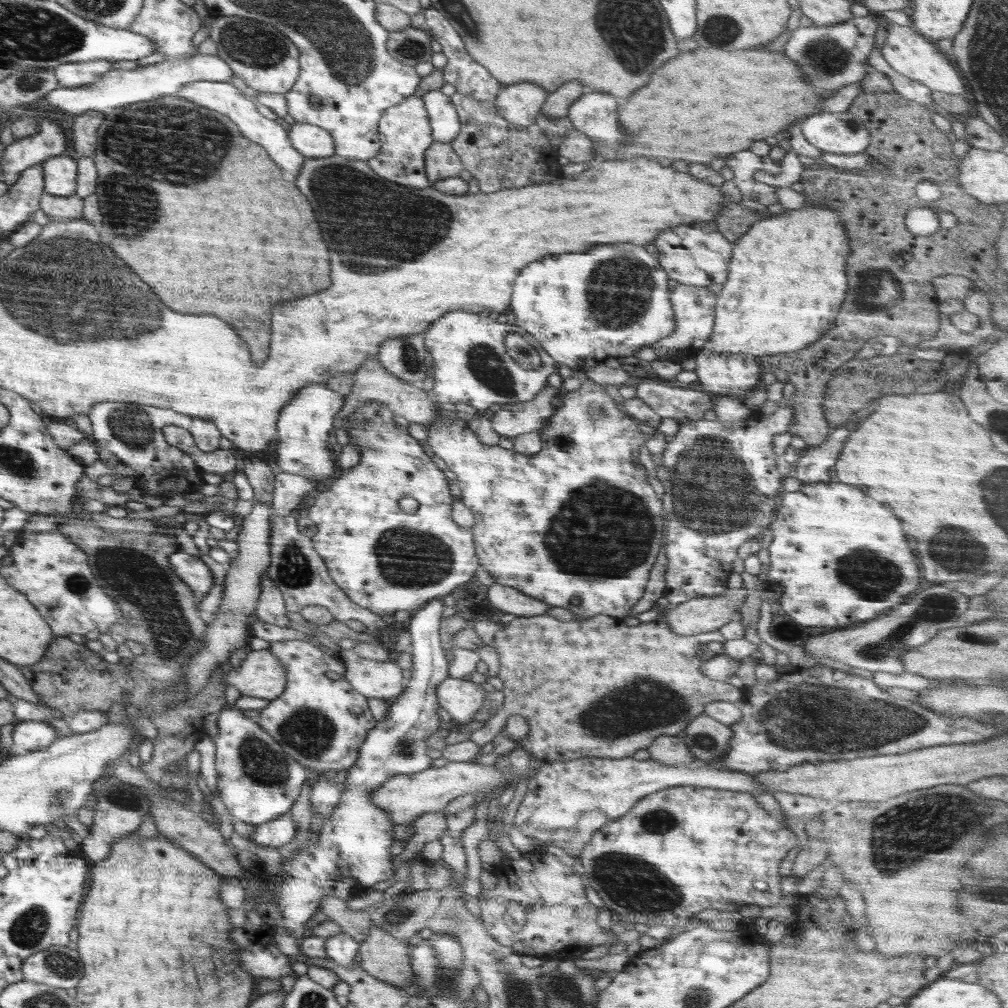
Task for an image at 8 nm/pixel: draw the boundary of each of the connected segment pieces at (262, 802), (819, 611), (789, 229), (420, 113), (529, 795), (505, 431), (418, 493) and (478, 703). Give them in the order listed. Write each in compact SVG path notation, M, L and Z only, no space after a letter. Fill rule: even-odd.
M224 705L217 715L218 734L212 737L216 746L217 786L229 816L254 826L279 818L298 799L307 769L288 756L256 719L246 717L238 705Z
M822 482L816 484L802 484L796 492L783 492L782 502L777 507L775 517L769 524L769 533L772 534L772 542L768 547L770 552L770 565L768 566L768 585L780 596L781 612L784 612L797 624L802 626L830 626L830 628L844 628L844 626L854 626L854 624L865 623L874 620L877 616L886 613L898 606L904 604L906 596L912 594L920 586L920 570L918 562L914 558L914 552L908 546L908 540L902 530L902 522L892 514L892 510L872 498L868 498L858 487L850 486L840 482Z
M805 201L799 209L763 217L733 243L728 276L716 297L712 333L702 350L718 355L751 355L754 359L762 359L800 351L833 328L848 292L846 255L851 251L848 232L836 212Z
M412 95L400 104L387 108L377 130L382 147L376 157L368 159L368 166L378 176L405 187L417 189L430 187L431 184L428 182L425 170L425 152L434 140L424 101L420 97Z
M582 757L573 761L546 763L531 774L516 812L515 825L533 842L555 845L580 860L581 851L591 835L626 814L643 796L678 785L764 793L764 787L756 783L752 776L753 773L720 769L704 763L666 766L652 759L639 761L632 757Z
M545 383L545 388L534 400L506 404L496 412L491 420L492 428L500 434L514 438L532 431L543 432L548 419L554 414L551 402L556 398L559 389L554 389Z
M368 401L365 406L362 406L360 409L352 412L350 416L344 418L341 426L347 427L349 436L348 443L360 447L359 464L353 467L348 473L334 480L327 490L320 492L314 504L312 504L308 510L308 518L310 518L310 520L316 524L316 528L318 528L318 532L311 539L315 551L324 559L324 564L328 569L330 578L346 593L346 596L352 600L351 602L355 602L355 604L359 605L361 608L366 608L370 610L370 612L374 612L380 616L393 615L397 611L416 612L429 600L439 597L443 598L451 594L454 588L460 586L464 587L464 583L468 582L474 576L479 567L472 532L468 529L459 527L452 520L452 503L454 503L456 498L450 494L447 478L432 462L429 451L425 449L424 446L420 445L418 440L409 435L406 428L399 426L394 421L393 417L394 414L383 404L376 401ZM406 496L415 498L416 502L419 504L418 509L413 514L403 512L398 505L400 498Z
M450 676L436 686L435 693L439 706L449 712L460 727L472 722L474 714L489 702L486 686Z

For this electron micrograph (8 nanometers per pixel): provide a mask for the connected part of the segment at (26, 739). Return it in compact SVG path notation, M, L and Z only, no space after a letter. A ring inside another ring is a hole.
M21 720L14 727L10 738L12 739L12 756L23 755L50 746L55 739L58 739L58 731L50 723Z

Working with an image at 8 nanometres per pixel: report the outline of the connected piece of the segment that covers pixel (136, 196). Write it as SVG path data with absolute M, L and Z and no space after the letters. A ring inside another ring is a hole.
M164 96L158 100L138 102L138 104L112 110L104 118L102 126L98 128L98 146L93 156L98 172L95 194L98 196L99 207L104 216L104 222L98 230L104 232L104 244L108 244L110 248L116 248L116 254L122 260L128 260L128 264L132 264L132 268L136 268L136 272L140 272L140 276L144 276L144 280L152 284L152 290L160 296L164 304L168 304L168 308L176 308L176 312L212 312L214 316L220 316L220 320L228 320L230 324L234 324L236 332L248 342L252 360L256 364L262 364L268 358L268 350L270 350L268 342L270 342L272 306L284 304L284 300L292 300L292 296L302 294L302 290L320 292L328 288L332 284L330 260L328 260L328 250L320 236L318 224L314 220L312 208L306 202L306 196L300 194L298 188L294 188L294 179L290 177L290 180L284 180L282 176L288 178L287 175L270 158L268 152L264 152L264 148L259 144L248 142L238 130L226 116L176 96Z

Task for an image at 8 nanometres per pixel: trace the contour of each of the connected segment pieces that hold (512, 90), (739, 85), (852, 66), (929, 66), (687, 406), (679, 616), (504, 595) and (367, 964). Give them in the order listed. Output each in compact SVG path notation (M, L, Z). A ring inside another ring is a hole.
M530 82L505 85L495 100L496 108L508 123L531 126L541 114L547 95L544 88Z
M698 48L694 52L680 54L672 60L668 60L662 68L658 68L652 74L652 80L634 92L624 104L618 106L619 123L626 128L632 138L626 146L614 150L608 146L594 144L596 160L592 162L604 162L604 160L626 160L622 156L652 156L652 158L670 158L670 160L686 160L686 162L710 162L716 156L728 156L740 150L750 148L751 143L774 136L778 132L784 132L790 126L798 125L807 116L816 112L820 113L820 106L824 102L821 96L804 84L800 68L790 62L788 56L780 52L766 52L760 48L750 48L742 52L722 52L722 50L706 50ZM680 132L698 136L694 140L684 142L684 148L690 152L680 152Z
M867 15L856 18L853 16L850 20L832 26L800 26L791 31L792 38L786 42L784 52L792 60L800 62L798 66L804 68L802 72L808 76L814 88L836 92L848 84L864 80L865 75L870 72L866 64L869 64L868 59L875 46L874 36L878 32L878 24L876 18Z
M890 23L881 53L883 61L893 70L924 84L932 91L946 92L949 95L963 95L968 91L964 78L956 65L948 60L947 53L942 52L932 40L918 34L912 26Z
M668 380L642 381L635 387L635 396L648 405L654 413L661 418L674 418L678 423L687 423L695 420L702 420L715 410L713 398L700 392L700 390L690 390L690 388L678 388L676 382Z
M744 587L738 590L728 588L720 596L687 599L663 613L658 621L668 624L668 628L680 636L720 630L724 624L739 618L741 605L746 601L748 592Z
M498 583L489 586L487 593L490 606L516 617L547 615L551 608L550 604L540 599Z
M371 924L368 937L359 946L362 970L398 988L408 988L414 982L411 967L413 942L395 940L382 928Z

